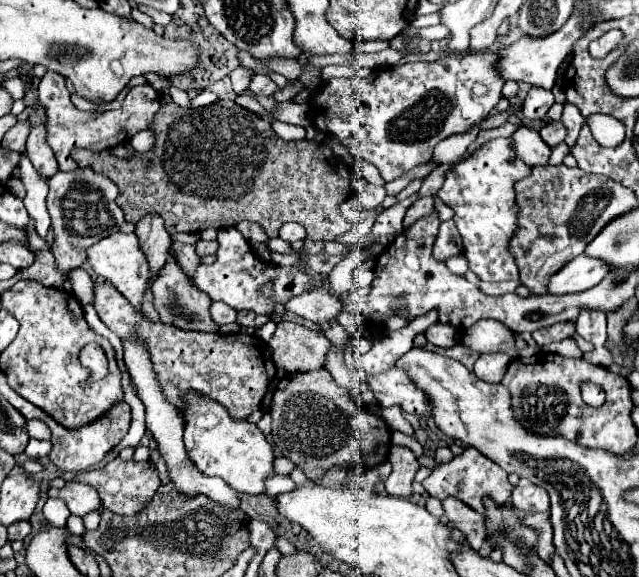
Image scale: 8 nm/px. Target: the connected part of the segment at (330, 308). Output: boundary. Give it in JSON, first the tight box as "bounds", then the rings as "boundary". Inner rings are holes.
{"bounds":[285,291,341,323],"boundary":[[[313,291],[313,293],[303,293],[299,297],[293,297],[285,305],[285,311],[303,317],[305,321],[311,323],[327,323],[339,315],[341,303],[327,293]]]}

